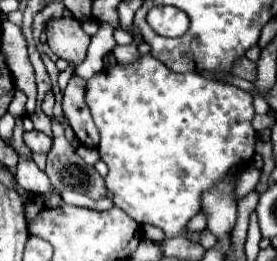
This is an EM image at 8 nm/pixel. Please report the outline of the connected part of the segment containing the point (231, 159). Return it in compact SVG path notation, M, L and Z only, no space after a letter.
M142 54L136 62L132 64L110 64L104 66L102 72L94 74L92 78L86 80L86 104L90 108L90 114L94 118L96 128L100 130L100 158L108 164L110 172L106 176L106 188L114 194L112 202L122 208L130 218L138 220L140 224L154 224L158 228L164 230L164 234L168 238L172 236L186 236L188 232L188 222L200 212L202 208L202 194L206 194L214 184L222 182L222 178L226 178L226 174L234 168L234 166L244 166L252 160L252 156L256 154L256 130L252 128L252 118L254 118L254 106L252 106L252 94L232 86L232 84L222 84L222 82L212 82L206 80L202 76L196 74L176 74L172 72L168 66L164 66L162 62L158 62L154 56Z

